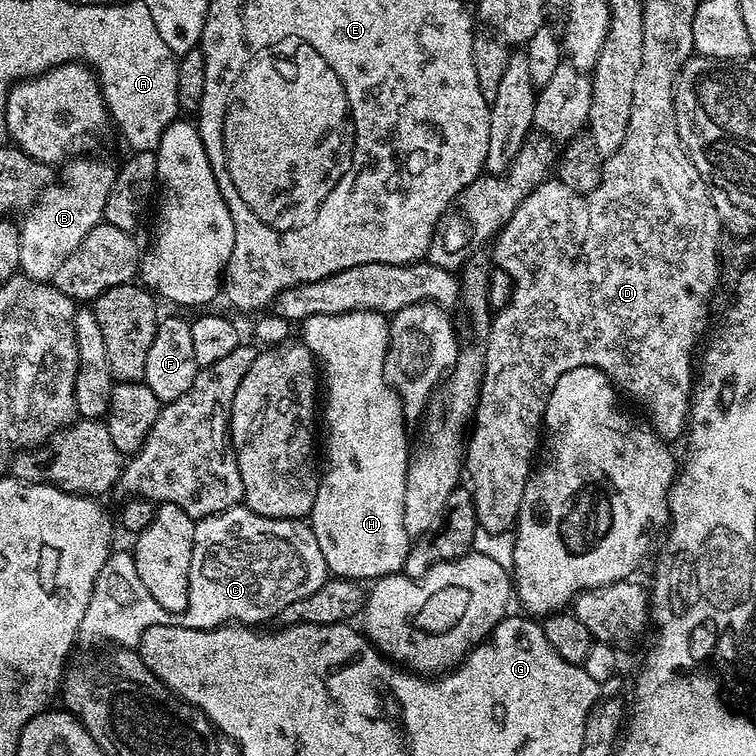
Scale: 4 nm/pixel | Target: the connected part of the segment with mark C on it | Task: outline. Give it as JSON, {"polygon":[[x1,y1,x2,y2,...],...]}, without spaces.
{"polygon":[[237,506,230,509,230,514,219,512,216,516,207,516,205,520,196,521,194,530,194,550,190,558,190,574,188,575,188,605,186,610,179,613,178,623,182,628,218,628,225,624,237,623,249,626,260,626,263,620,275,621,276,616,286,606,290,606,292,598,286,594,292,594,300,588,302,582,302,570,298,568,298,562,302,560,298,550,288,542,290,560,256,560,252,554,256,552,254,544,260,540,258,534,264,534,262,524,254,524,252,528,252,511,246,506]]}

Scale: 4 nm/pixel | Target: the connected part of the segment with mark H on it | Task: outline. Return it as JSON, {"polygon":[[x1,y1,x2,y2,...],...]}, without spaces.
{"polygon":[[343,312,342,314,318,314,317,316,307,317,302,322,302,328,304,328,304,333,302,333,302,339,304,345,312,351,313,356,316,357,317,361,322,365,322,384,328,387,328,397,323,397,322,400,322,424,328,427,328,469,323,469,320,485,318,486,318,494,314,498,314,506,310,513,310,523,314,534,318,538,318,547,322,549,322,558,326,558,326,566,328,567,329,573,333,577,343,578,346,580,353,580,357,582,375,582,380,579,381,576,394,576,397,575,403,569,404,563,406,562,408,549,410,547,410,537,406,526,404,525,404,499,406,498,406,490,408,489,408,481,410,479,410,468,408,472,408,432,404,429,404,423,406,423,406,417,404,414,404,405,401,404,399,396,392,391,387,380,384,379,384,359,388,353,388,331,390,329,390,320,387,315,383,312]]}

